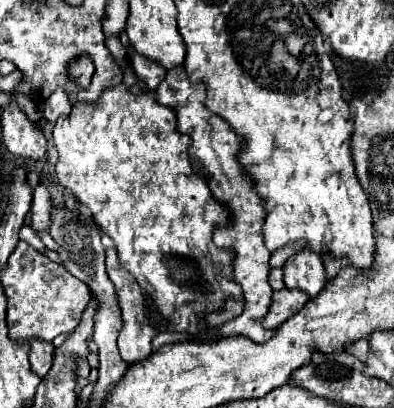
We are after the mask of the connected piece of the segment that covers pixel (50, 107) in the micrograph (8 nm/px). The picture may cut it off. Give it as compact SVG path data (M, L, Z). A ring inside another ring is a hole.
M57 87L57 89L49 95L49 99L43 103L43 109L45 109L43 117L45 117L47 121L51 121L51 123L55 123L59 115L69 115L71 103L69 103L69 95L65 93L65 89Z

